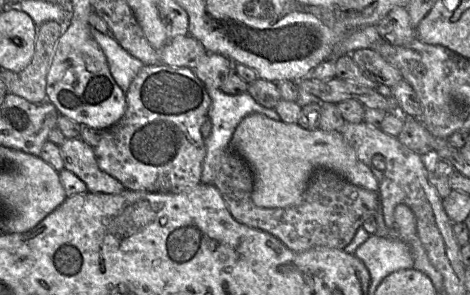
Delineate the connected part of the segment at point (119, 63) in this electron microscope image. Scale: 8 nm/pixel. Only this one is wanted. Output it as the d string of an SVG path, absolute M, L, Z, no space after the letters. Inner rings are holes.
M91 27L91 34L105 54L113 78L126 93L145 64L123 49L111 34L102 34L94 27Z

